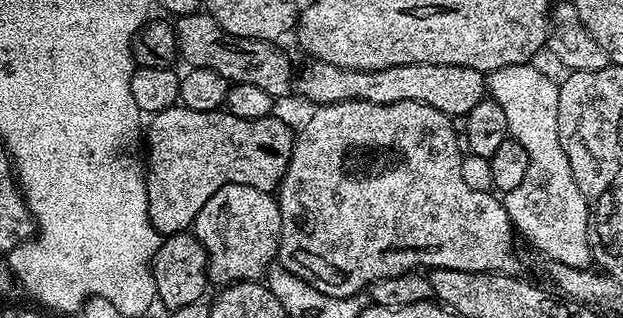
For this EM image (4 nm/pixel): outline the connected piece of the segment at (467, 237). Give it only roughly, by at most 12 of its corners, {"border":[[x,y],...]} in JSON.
{"border":[[317,106],[278,263],[351,299],[441,267],[516,275],[449,116]]}

